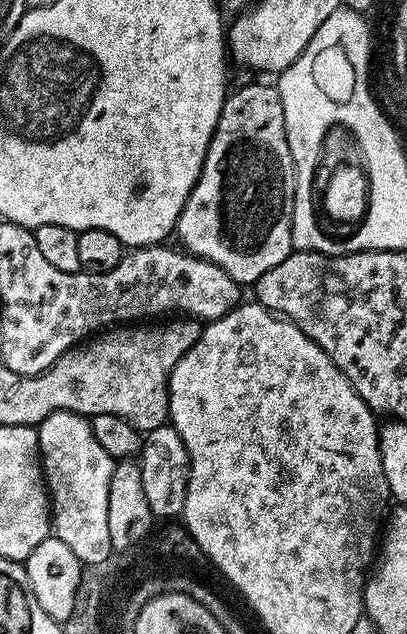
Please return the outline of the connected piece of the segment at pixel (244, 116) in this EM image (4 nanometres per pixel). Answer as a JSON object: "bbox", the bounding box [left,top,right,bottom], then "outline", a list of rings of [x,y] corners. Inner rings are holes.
{"bbox":[177,83,295,285],"outline":[[[247,83],[244,87],[239,87],[228,94],[226,101],[221,109],[221,117],[217,121],[217,129],[213,133],[213,137],[209,141],[209,149],[205,153],[205,161],[203,168],[199,174],[199,179],[195,182],[195,188],[189,193],[189,197],[185,201],[185,205],[179,214],[179,222],[177,224],[177,236],[184,248],[190,254],[198,255],[200,259],[208,259],[211,263],[221,265],[221,269],[225,269],[225,273],[229,273],[229,277],[233,277],[233,281],[237,281],[241,285],[253,285],[265,273],[269,273],[269,269],[273,269],[277,265],[281,265],[281,261],[285,261],[285,257],[289,257],[293,250],[291,242],[293,241],[293,201],[295,200],[295,162],[293,161],[293,153],[289,153],[289,141],[285,133],[285,113],[281,109],[281,97],[279,96],[278,86],[267,83]]]}

